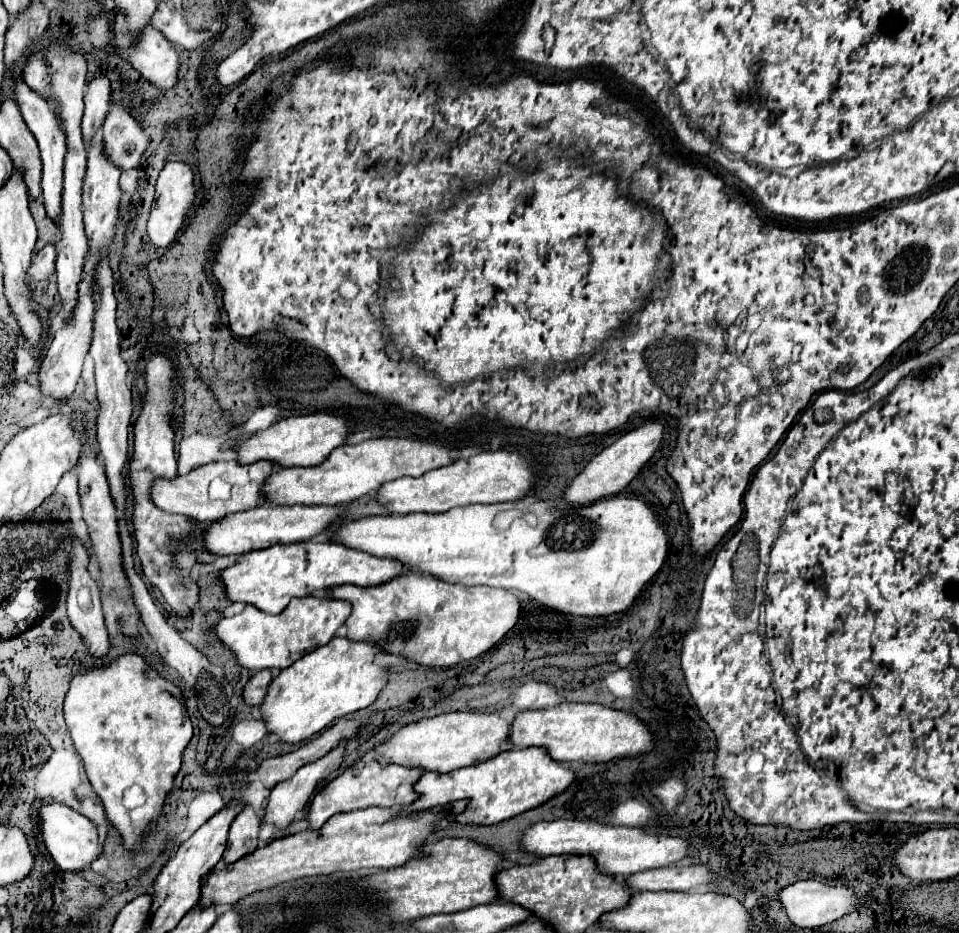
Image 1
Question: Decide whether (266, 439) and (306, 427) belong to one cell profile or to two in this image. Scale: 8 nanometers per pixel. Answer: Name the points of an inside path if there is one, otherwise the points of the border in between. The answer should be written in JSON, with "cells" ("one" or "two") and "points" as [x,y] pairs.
{"cells":"one","points":[[278,441],[298,440]]}

